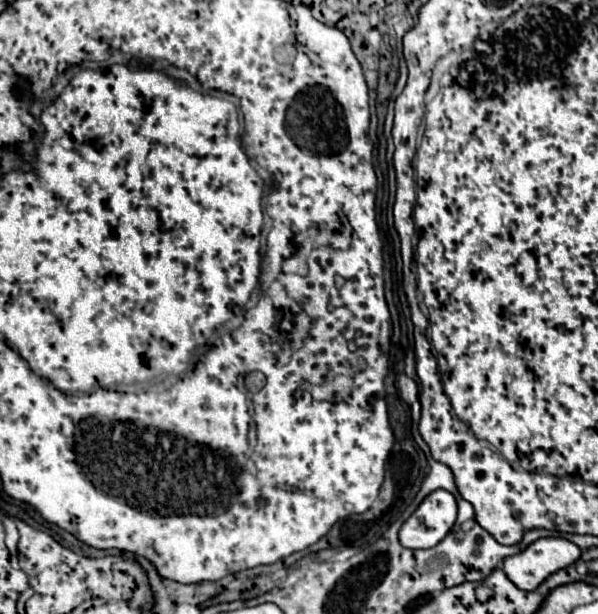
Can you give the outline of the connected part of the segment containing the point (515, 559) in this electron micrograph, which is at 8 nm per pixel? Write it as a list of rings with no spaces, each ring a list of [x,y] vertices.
[[[546,537],[528,545],[522,553],[506,557],[502,563],[508,579],[522,591],[534,591],[544,577],[574,565],[580,549],[562,537]]]

